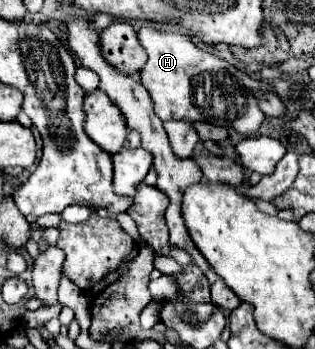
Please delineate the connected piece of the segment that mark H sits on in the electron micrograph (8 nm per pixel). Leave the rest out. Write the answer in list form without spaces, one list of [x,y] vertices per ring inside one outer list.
[[[145,26],[139,34],[139,42],[147,52],[147,64],[141,70],[141,84],[147,88],[153,104],[155,104],[155,114],[165,122],[165,120],[205,120],[201,110],[195,106],[193,100],[193,78],[203,74],[203,72],[223,72],[223,76],[235,76],[237,86],[245,86],[249,80],[249,74],[239,72],[237,68],[229,66],[225,60],[215,58],[213,54],[197,48],[187,36],[179,32],[163,32],[155,30],[151,26]]]

